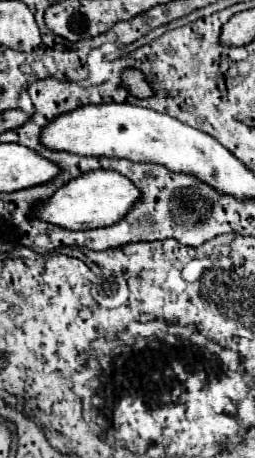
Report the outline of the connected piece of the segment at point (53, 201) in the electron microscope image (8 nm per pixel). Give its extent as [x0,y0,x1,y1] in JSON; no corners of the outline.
[31,169,139,231]

